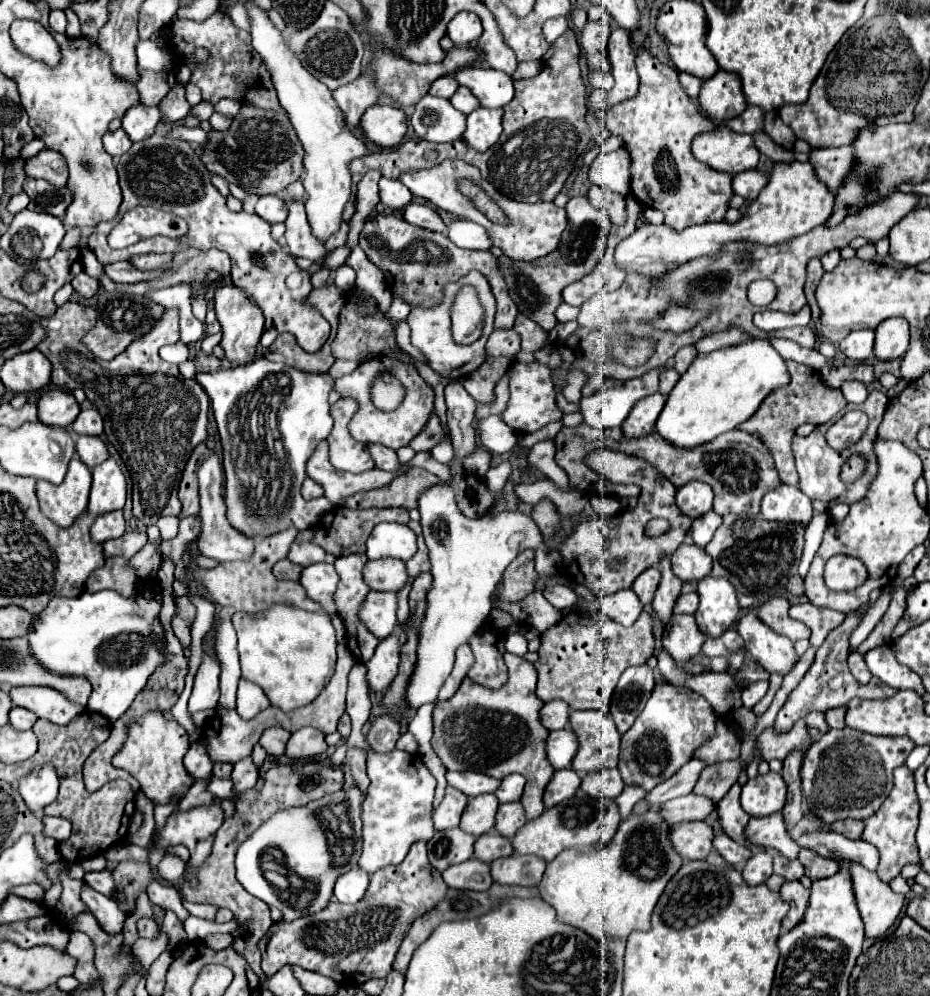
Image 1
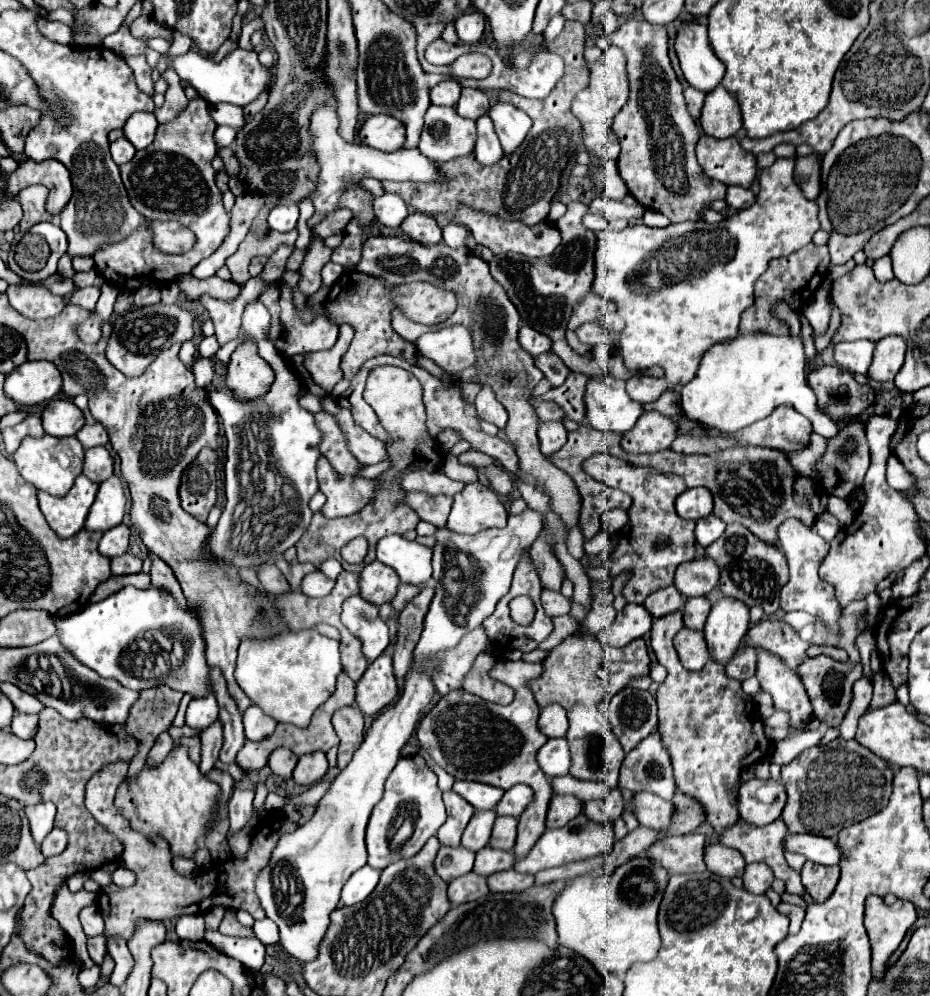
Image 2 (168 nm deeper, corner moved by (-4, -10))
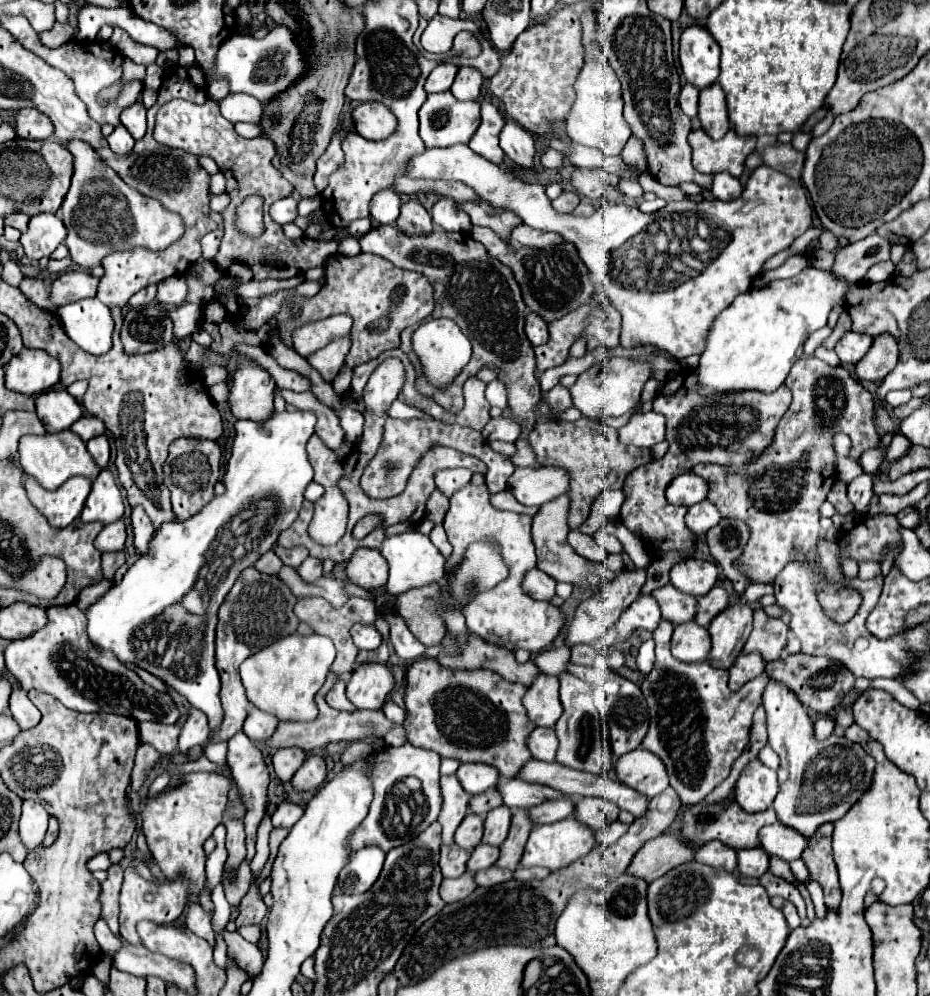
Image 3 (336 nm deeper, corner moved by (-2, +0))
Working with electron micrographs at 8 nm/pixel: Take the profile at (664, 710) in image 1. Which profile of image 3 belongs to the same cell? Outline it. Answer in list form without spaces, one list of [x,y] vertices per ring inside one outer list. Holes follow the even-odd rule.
[[[644,748],[632,750],[630,754],[618,758],[614,770],[620,782],[646,794],[648,798],[654,798],[668,788],[668,774],[662,760]]]

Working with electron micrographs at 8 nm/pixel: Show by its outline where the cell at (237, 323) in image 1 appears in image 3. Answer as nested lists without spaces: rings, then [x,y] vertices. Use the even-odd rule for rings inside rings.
[[[240,358],[230,386],[230,410],[236,418],[264,422],[274,406],[274,378],[254,360]]]

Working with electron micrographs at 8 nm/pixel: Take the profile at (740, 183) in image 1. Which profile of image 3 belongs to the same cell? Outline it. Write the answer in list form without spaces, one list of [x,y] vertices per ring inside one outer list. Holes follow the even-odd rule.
[[[716,174],[712,184],[712,194],[718,200],[734,200],[742,194],[742,184],[732,174]]]

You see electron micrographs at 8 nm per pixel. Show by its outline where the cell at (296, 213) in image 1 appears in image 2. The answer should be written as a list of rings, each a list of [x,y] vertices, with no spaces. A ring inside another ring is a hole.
[[[332,261],[327,263],[321,270],[322,286],[332,286],[340,278],[342,272],[344,272],[344,268],[341,265]]]

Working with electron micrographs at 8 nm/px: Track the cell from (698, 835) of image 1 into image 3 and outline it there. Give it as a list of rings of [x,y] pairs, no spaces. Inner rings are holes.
[[[660,834],[646,842],[638,854],[632,858],[628,870],[630,874],[638,874],[648,882],[664,876],[668,870],[694,860],[694,850],[680,836]]]

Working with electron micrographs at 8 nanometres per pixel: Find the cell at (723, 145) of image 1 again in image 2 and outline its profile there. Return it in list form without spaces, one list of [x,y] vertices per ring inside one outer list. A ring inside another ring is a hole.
[[[704,134],[698,140],[696,154],[702,172],[726,186],[736,184],[750,188],[756,178],[756,156],[752,152],[746,152],[734,136],[726,140],[712,140],[712,136]]]

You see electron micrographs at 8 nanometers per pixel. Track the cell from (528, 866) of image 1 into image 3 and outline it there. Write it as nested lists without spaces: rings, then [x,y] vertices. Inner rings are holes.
[[[490,866],[486,870],[480,870],[474,874],[474,880],[478,886],[496,886],[496,884],[502,884],[502,882],[508,882],[512,880],[514,872],[508,870],[508,868],[500,868],[500,866]]]

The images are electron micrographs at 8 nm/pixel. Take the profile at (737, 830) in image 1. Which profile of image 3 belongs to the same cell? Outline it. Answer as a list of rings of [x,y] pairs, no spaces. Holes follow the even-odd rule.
[[[662,620],[654,630],[656,664],[642,682],[642,692],[650,710],[650,730],[642,740],[642,748],[660,756],[666,764],[670,786],[678,792],[684,806],[700,804],[718,784],[722,784],[734,760],[750,742],[752,716],[762,700],[766,674],[732,692],[728,688],[728,672],[716,670],[708,662],[682,662],[670,652],[672,622]]]

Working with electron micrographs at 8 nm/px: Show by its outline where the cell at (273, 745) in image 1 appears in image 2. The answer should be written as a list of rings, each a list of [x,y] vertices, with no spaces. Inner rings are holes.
[[[278,748],[276,752],[272,752],[268,766],[272,768],[272,772],[284,780],[292,778],[292,770],[296,768],[298,758],[288,750],[288,748]]]

